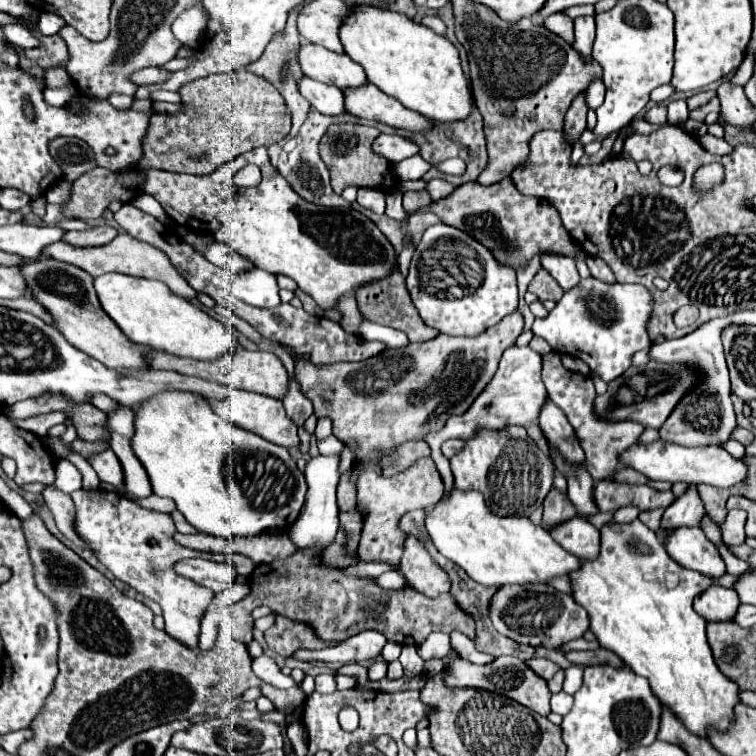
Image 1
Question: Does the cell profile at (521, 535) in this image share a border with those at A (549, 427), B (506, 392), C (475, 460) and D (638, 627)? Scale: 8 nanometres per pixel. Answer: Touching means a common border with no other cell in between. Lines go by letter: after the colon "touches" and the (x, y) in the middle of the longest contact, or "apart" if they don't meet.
A: apart
B: touches (448, 491)
C: touches (489, 504)
D: touches (576, 569)

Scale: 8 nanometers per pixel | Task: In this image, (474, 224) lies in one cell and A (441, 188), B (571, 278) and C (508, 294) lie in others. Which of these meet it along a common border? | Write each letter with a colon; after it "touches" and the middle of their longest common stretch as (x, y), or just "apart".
A: touches (447, 196)
B: touches (557, 253)
C: touches (480, 242)

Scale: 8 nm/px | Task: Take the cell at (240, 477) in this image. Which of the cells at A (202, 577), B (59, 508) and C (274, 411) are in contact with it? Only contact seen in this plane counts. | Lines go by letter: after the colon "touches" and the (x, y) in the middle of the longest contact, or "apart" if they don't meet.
A: apart
B: apart
C: touches (244, 428)

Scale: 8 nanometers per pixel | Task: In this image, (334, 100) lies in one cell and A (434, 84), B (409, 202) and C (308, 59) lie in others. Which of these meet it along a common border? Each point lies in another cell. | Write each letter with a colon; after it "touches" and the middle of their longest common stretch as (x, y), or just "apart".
A: apart
B: apart
C: touches (323, 82)

